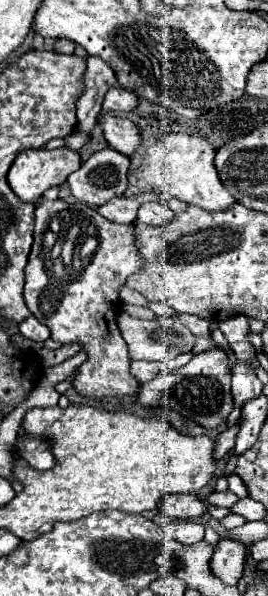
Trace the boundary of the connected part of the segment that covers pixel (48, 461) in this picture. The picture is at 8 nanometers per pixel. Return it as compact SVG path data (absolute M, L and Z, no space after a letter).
M19 438L17 452L37 470L49 470L55 466L55 458L49 450L49 444L37 438Z

